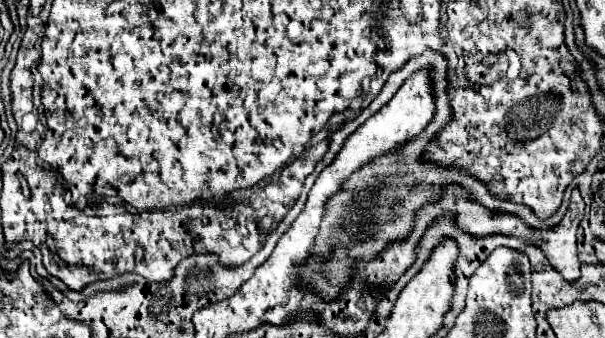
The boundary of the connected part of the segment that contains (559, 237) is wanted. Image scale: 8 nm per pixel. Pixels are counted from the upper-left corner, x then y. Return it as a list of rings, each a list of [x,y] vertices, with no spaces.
[[[573,189],[571,205],[567,215],[559,225],[551,229],[529,229],[523,237],[527,243],[533,243],[543,249],[549,263],[567,279],[579,279],[579,259],[577,259],[577,229],[583,221],[583,197],[579,189]]]

